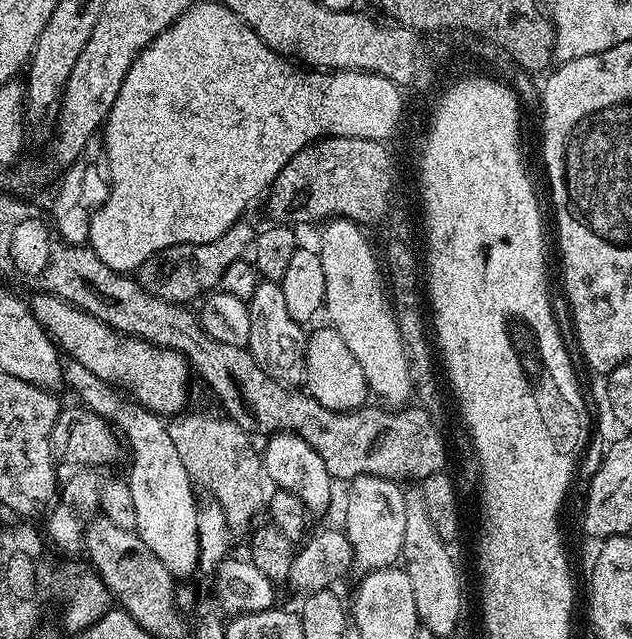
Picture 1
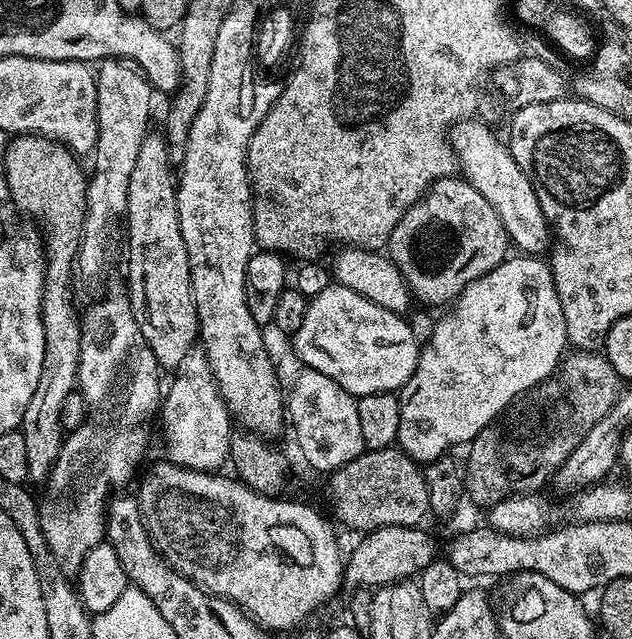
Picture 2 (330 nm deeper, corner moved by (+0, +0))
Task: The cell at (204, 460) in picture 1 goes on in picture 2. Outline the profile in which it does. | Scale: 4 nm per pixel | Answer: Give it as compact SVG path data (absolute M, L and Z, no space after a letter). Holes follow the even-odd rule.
M149 131L138 150L134 170L130 174L130 186L126 186L126 238L128 234L128 288L126 295L132 301L134 318L142 330L142 338L150 346L154 358L161 369L175 370L197 347L200 335L200 319L196 313L196 303L190 282L190 262L186 254L186 242L182 242L182 230L178 222L178 202L176 201L176 180L174 164L170 159L170 149L161 133Z

